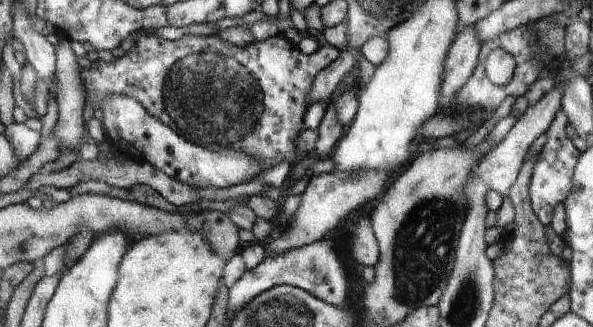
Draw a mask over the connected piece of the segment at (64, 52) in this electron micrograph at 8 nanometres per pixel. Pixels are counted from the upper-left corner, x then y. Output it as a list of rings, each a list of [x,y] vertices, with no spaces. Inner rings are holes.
[[[59,40],[55,45],[58,91],[54,99],[59,106],[59,115],[53,132],[58,136],[61,146],[65,144],[74,149],[84,136],[82,116],[87,89],[84,87],[76,55],[67,41]]]

